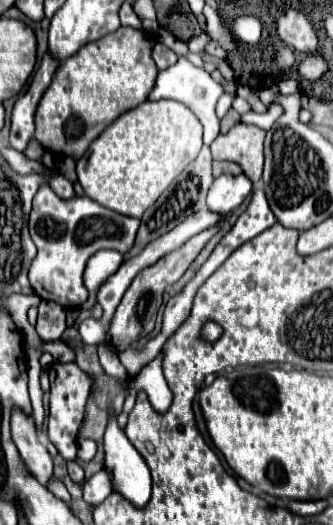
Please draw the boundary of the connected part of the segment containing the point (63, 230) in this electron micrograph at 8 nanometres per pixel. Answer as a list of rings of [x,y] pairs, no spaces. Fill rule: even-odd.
[[[42,185],[34,197],[30,213],[30,235],[38,247],[38,255],[30,267],[30,283],[40,299],[56,301],[66,309],[82,307],[89,293],[82,283],[86,261],[98,249],[116,249],[126,255],[136,239],[140,219],[124,217],[92,201],[90,197],[60,199],[48,185]]]

